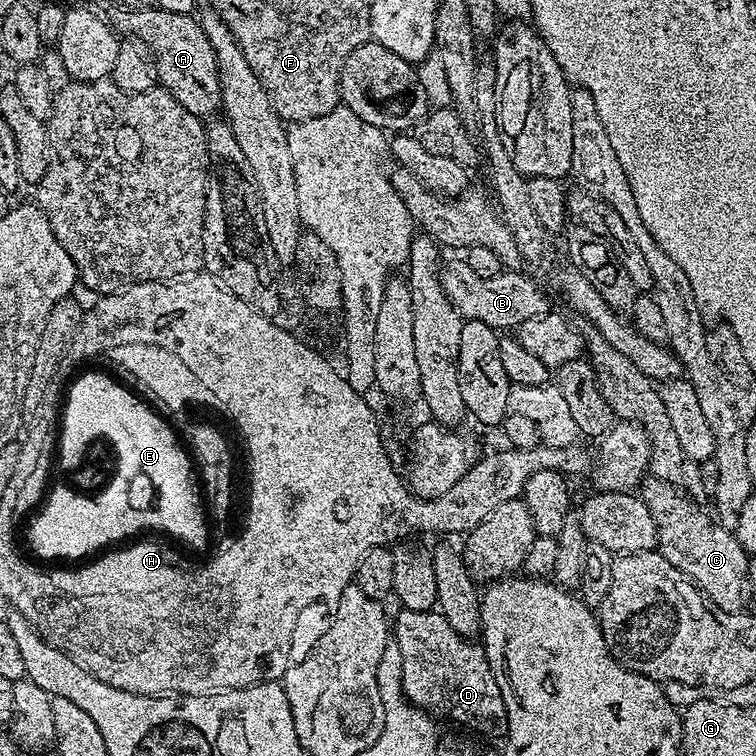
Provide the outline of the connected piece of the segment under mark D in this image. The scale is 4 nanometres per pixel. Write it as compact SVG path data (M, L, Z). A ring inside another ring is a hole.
M400 610L397 613L394 642L402 654L404 697L421 712L433 718L445 716L477 737L492 738L488 736L499 732L501 735L508 726L506 702L502 702L502 690L498 682L494 682L494 670L490 670L483 647L467 636L460 636L439 610Z

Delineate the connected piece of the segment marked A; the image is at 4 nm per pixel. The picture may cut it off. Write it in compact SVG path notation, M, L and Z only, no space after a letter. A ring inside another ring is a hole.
M155 6L134 8L121 11L121 16L114 20L117 33L124 36L137 36L152 51L156 65L156 78L159 87L167 92L190 114L201 118L212 118L221 111L220 71L216 61L214 46L206 38L206 30L199 19L192 14L174 14Z

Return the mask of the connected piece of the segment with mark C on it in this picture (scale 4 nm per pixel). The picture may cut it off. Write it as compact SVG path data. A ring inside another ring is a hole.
M648 478L643 481L643 488L642 499L653 515L658 550L666 562L682 570L682 574L714 606L727 612L743 609L750 557L738 542L735 531L721 528L711 515L708 517L704 513L705 509L701 505L693 504L677 485Z

